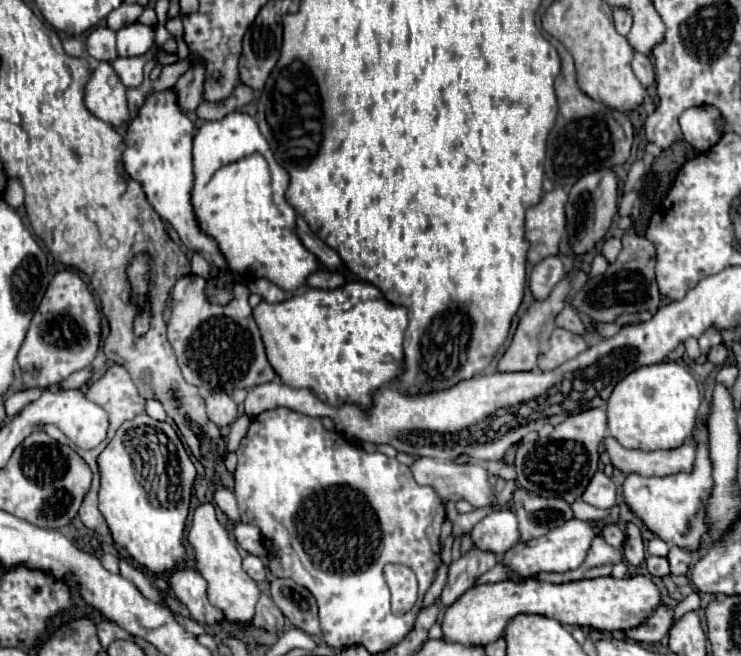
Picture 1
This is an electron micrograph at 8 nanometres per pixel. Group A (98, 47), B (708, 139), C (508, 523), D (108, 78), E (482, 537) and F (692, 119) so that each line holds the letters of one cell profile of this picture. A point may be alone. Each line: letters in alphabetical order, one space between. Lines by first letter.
A
B F
C E
D

